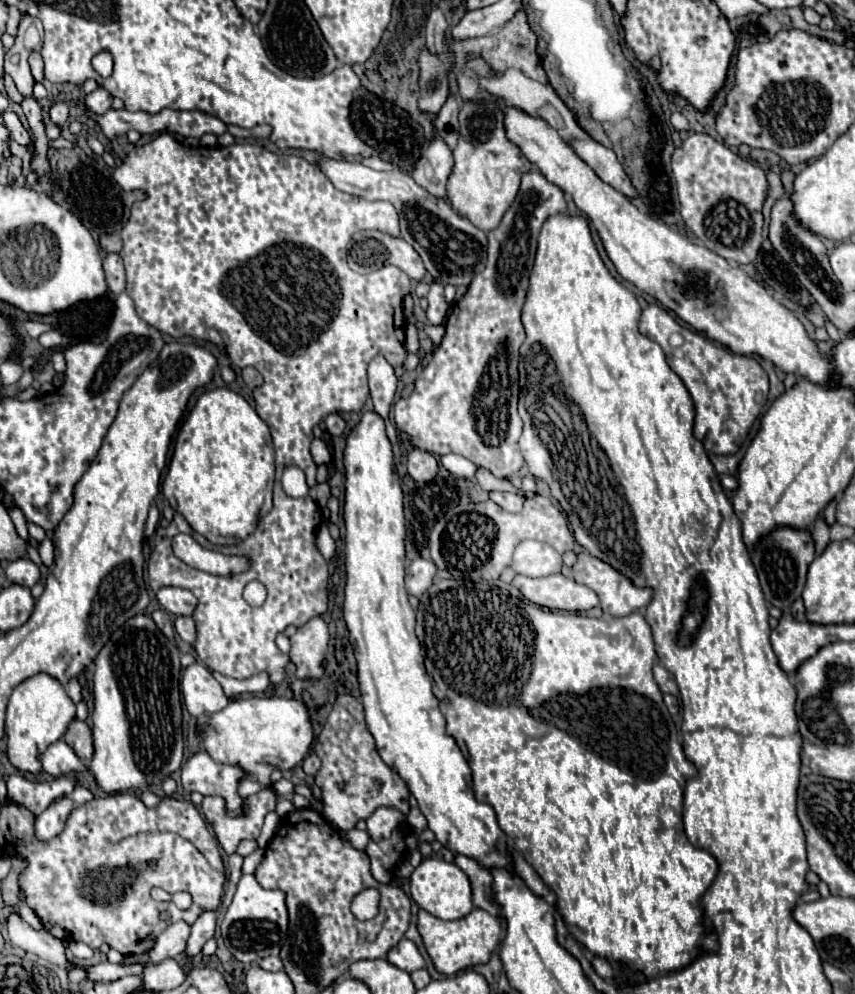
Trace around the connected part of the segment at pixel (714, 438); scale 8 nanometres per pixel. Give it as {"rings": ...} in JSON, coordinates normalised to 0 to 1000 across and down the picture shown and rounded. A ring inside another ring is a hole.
{"rings":[[[758,307],[751,313],[749,335],[770,345],[779,357],[784,371],[798,381],[807,393],[814,409],[812,436],[823,446],[823,452],[835,458],[856,458],[873,442],[880,426],[891,415],[894,401],[898,399],[898,377],[882,359],[861,357],[849,349],[840,349],[828,339],[798,329],[788,319],[770,309]],[[795,335],[800,339],[798,349],[784,347],[784,337]]]}

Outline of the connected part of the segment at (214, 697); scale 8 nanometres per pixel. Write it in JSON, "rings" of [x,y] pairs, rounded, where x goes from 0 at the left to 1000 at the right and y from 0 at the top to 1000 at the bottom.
{"rings":[[[229,665],[215,673],[213,699],[222,719],[232,723],[260,715],[267,709],[267,701],[262,699],[257,687],[236,665]]]}

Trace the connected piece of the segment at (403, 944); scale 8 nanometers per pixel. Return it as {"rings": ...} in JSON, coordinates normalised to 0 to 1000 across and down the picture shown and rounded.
{"rings":[[[475,943],[454,957],[454,967],[475,979],[482,979],[482,977],[498,973],[496,963],[491,961],[489,953]]]}

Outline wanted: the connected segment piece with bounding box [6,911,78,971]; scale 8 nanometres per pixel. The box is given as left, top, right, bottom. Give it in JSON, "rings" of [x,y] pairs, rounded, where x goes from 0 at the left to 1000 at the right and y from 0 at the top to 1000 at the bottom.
{"rings":[[[14,916],[9,921],[9,927],[7,927],[7,933],[9,933],[9,943],[16,951],[21,951],[23,955],[33,957],[33,959],[40,959],[44,961],[47,965],[54,965],[56,969],[61,971],[68,971],[77,977],[91,973],[89,969],[80,967],[77,965],[77,959],[75,959],[75,951],[70,945],[61,943],[54,935],[37,935],[26,923],[21,916]]]}

